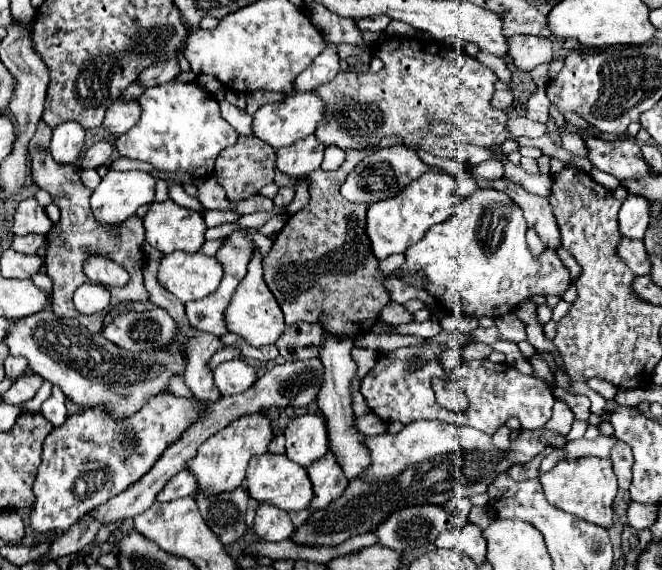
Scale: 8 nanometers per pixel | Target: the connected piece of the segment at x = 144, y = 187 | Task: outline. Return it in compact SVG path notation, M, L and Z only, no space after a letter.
M109 169L107 175L101 179L101 183L97 185L97 189L91 195L91 209L93 215L97 217L97 221L101 223L121 223L127 217L135 215L135 211L145 205L145 203L153 203L155 197L155 177L145 173L145 171L115 171Z

